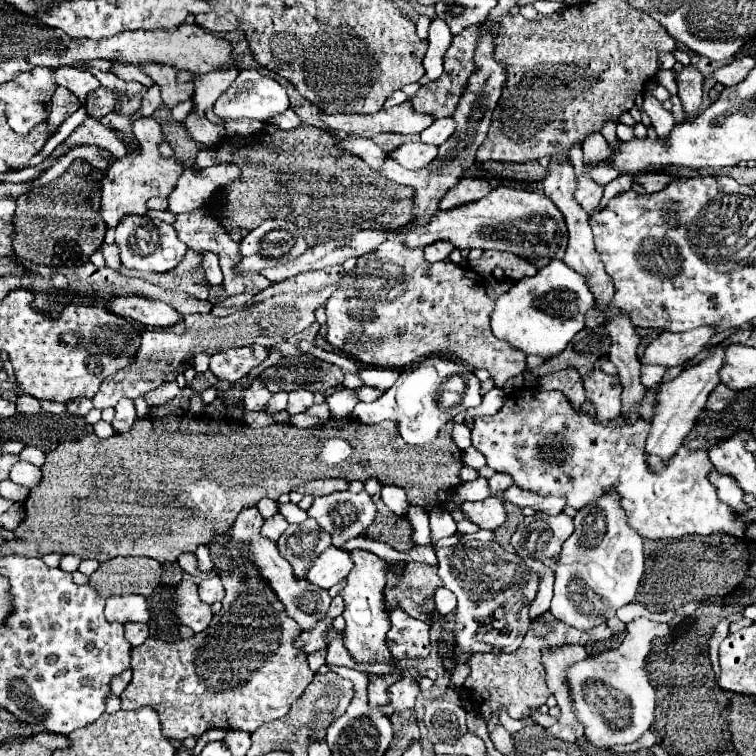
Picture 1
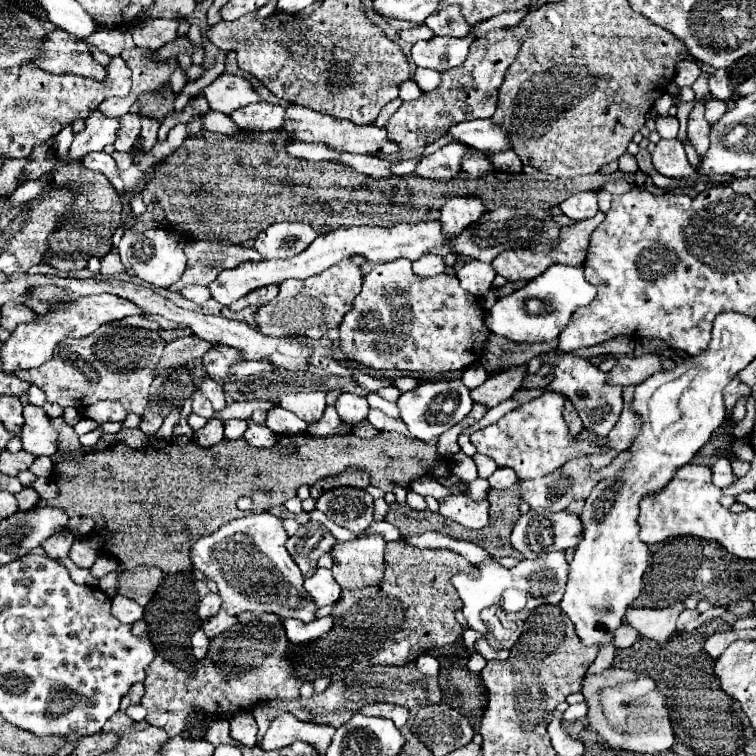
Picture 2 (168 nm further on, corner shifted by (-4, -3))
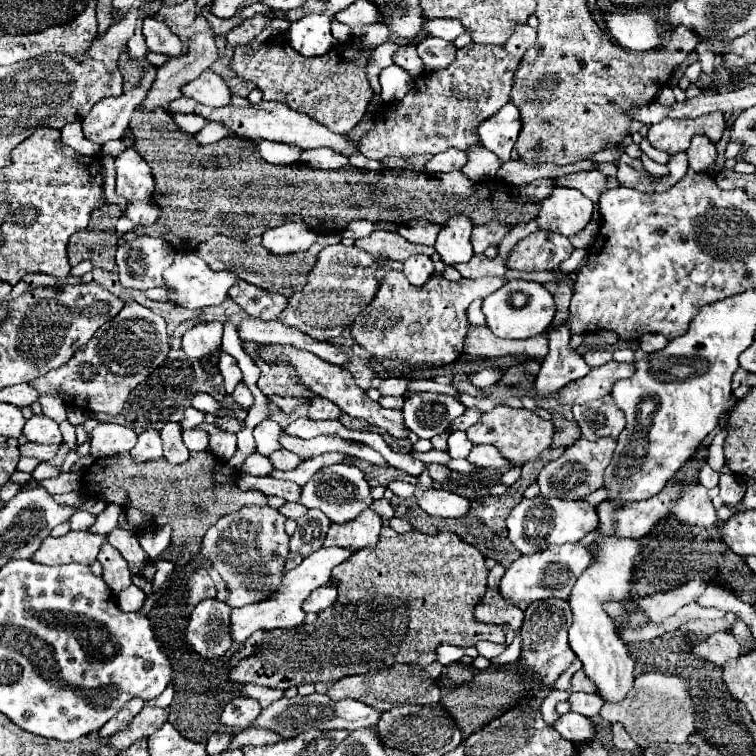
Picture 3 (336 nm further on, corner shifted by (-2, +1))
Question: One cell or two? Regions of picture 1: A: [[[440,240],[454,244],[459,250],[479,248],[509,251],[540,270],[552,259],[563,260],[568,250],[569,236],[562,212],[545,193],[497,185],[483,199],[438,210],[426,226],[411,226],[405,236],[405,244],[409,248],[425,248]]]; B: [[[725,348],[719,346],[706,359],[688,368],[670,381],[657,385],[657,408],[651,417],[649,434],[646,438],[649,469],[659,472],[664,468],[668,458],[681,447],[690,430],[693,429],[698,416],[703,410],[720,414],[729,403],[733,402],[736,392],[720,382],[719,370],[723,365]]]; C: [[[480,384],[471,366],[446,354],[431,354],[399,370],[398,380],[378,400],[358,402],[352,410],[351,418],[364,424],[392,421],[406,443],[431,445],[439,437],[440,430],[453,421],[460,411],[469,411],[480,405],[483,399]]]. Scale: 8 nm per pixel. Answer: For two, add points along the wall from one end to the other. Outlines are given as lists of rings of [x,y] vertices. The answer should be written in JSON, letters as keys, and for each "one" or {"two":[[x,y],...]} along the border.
{"A":"one","B":{"two":[[720,383],[707,396],[705,409]]},"C":"one"}

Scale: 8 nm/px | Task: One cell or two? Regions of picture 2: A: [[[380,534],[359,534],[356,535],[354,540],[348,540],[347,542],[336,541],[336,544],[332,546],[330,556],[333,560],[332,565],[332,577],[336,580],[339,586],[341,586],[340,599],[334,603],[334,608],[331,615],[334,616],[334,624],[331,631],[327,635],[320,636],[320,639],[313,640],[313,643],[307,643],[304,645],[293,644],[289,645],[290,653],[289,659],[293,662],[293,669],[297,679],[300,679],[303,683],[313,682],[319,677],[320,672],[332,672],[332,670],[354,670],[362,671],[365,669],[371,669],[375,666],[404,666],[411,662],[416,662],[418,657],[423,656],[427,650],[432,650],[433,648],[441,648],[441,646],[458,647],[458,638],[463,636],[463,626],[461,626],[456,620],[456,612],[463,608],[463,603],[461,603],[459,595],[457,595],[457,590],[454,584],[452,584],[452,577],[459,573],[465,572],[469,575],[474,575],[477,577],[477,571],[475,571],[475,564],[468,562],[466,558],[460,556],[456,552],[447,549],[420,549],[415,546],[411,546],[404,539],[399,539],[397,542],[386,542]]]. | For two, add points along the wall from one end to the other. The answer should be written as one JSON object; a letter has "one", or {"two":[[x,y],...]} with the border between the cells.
{"A":{"two":[[387,542],[383,550],[383,575],[379,582],[365,587],[344,587],[341,589]]}}

